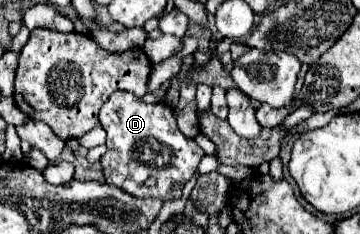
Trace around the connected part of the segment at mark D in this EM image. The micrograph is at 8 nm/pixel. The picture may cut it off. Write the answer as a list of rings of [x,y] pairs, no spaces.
[[[113,92],[109,100],[99,110],[99,122],[107,130],[107,154],[101,158],[105,182],[113,184],[135,198],[159,198],[159,200],[177,200],[181,198],[181,188],[197,172],[199,160],[205,156],[195,140],[189,140],[181,134],[175,122],[173,108],[163,102],[143,104],[135,94]]]

